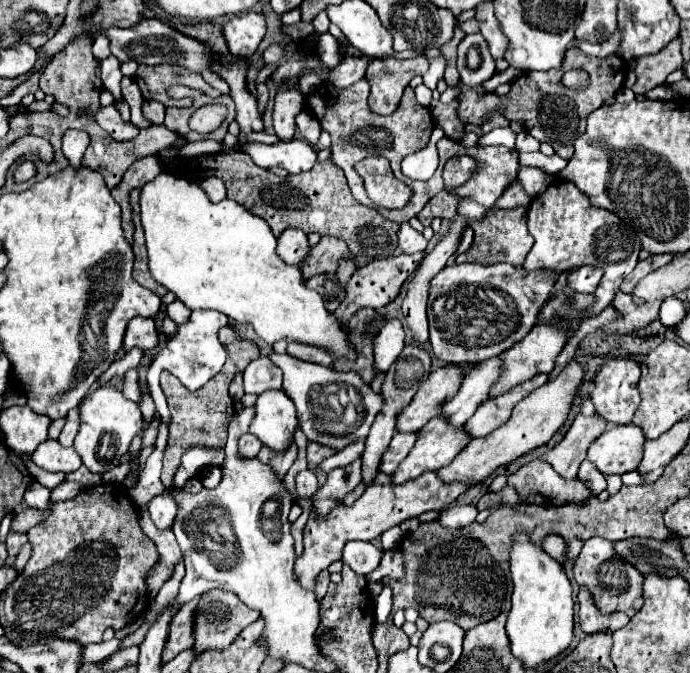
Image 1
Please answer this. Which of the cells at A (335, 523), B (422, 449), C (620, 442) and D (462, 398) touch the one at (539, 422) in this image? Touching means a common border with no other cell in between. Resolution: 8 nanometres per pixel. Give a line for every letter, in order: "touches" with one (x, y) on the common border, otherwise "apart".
A: touches (450, 483)
B: touches (455, 457)
C: apart
D: apart

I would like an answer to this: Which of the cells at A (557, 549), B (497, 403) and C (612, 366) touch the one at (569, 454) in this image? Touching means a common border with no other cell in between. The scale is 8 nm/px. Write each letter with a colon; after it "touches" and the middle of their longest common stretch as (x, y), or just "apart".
A: apart
B: apart
C: touches (603, 418)

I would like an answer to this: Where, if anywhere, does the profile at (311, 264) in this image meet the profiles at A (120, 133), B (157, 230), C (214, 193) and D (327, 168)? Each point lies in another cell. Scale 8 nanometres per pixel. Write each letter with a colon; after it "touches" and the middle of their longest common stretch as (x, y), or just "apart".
A: apart
B: touches (301, 273)
C: apart
D: touches (342, 241)

